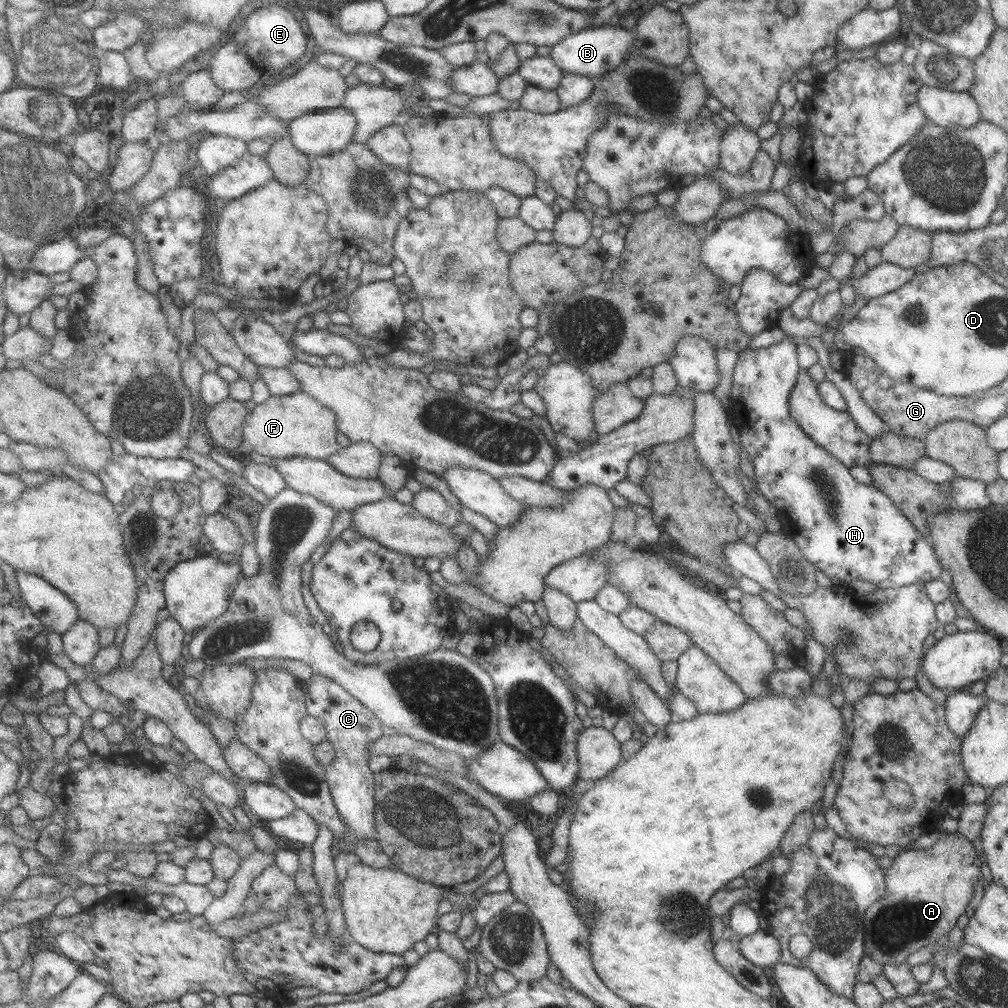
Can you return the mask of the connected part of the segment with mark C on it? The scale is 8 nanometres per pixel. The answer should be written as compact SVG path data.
M317 674L311 678L308 690L307 705L310 714L321 718L326 724L328 740L337 748L339 757L334 764L327 766L327 773L339 811L351 828L347 838L353 844L367 837L377 838L378 783L376 773L370 768L369 745L383 737L386 726L371 708L332 678Z

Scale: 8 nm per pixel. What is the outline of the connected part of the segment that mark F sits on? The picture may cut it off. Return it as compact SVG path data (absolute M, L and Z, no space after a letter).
M304 390L286 396L273 395L254 408L245 424L246 444L256 452L280 458L312 457L328 461L340 452L339 414Z

